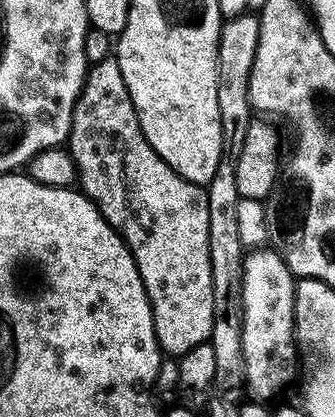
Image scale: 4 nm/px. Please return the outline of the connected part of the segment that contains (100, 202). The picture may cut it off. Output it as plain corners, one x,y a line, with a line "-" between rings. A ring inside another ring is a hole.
108,57
87,68
81,93
73,109
71,132
65,144
75,162
78,186
99,208
101,217
123,238
136,261
137,272
144,282
152,307
155,336
160,352
171,357
189,353
195,346
208,342
213,329
213,269
209,265
209,201
200,184
190,183
178,175
146,140
138,124
133,101
115,57

